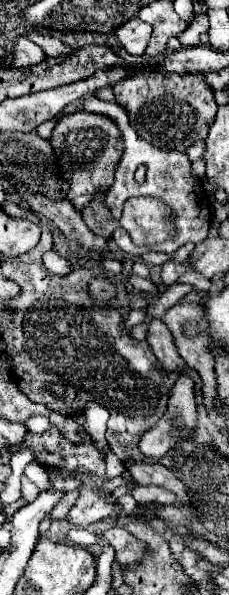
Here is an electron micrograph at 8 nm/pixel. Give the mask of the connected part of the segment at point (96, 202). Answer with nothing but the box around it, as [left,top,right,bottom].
[80,187,118,239]

